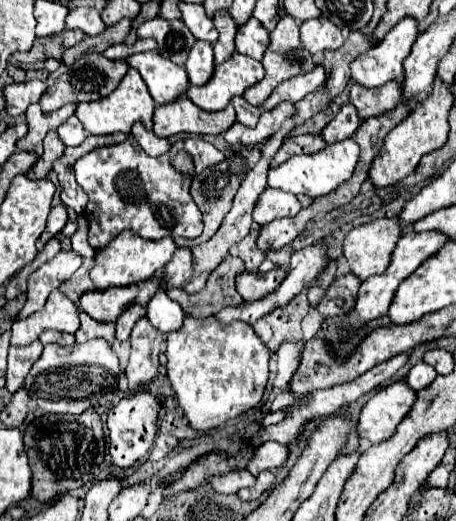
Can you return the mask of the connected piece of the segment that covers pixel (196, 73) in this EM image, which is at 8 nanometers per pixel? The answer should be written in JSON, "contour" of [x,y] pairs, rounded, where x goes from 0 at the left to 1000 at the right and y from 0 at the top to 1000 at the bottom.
{"contour":[[[432,77],[419,92],[410,123],[406,123],[406,134],[414,142],[414,157],[423,165],[450,161],[463,150],[467,131],[471,131],[471,123],[467,123],[467,88],[458,81],[436,81]]]}

